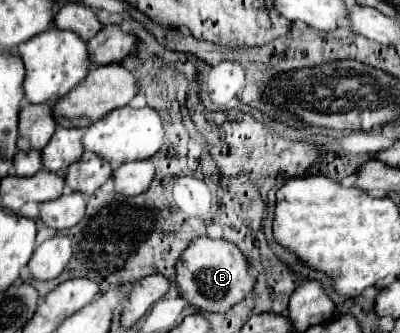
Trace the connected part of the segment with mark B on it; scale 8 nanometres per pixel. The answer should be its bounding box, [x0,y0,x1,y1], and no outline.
[176,237,254,313]

